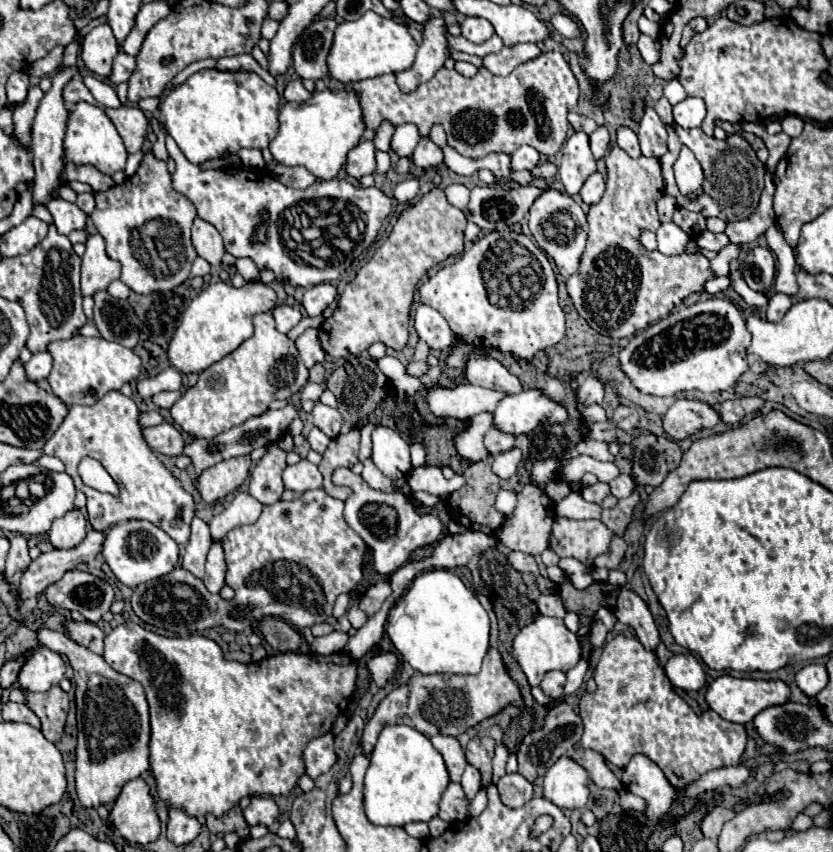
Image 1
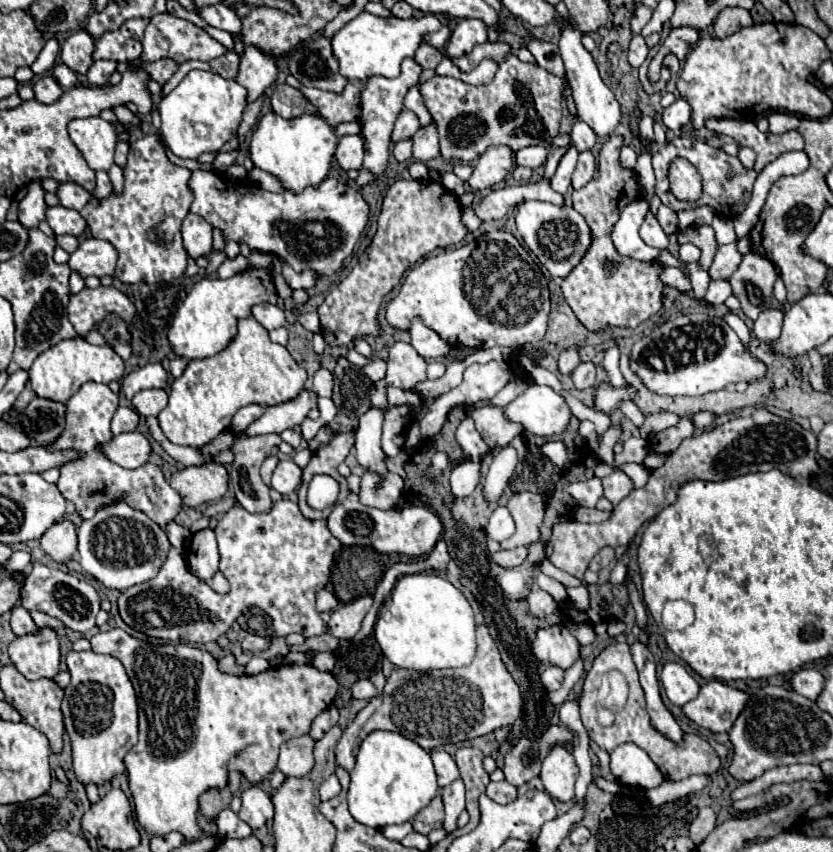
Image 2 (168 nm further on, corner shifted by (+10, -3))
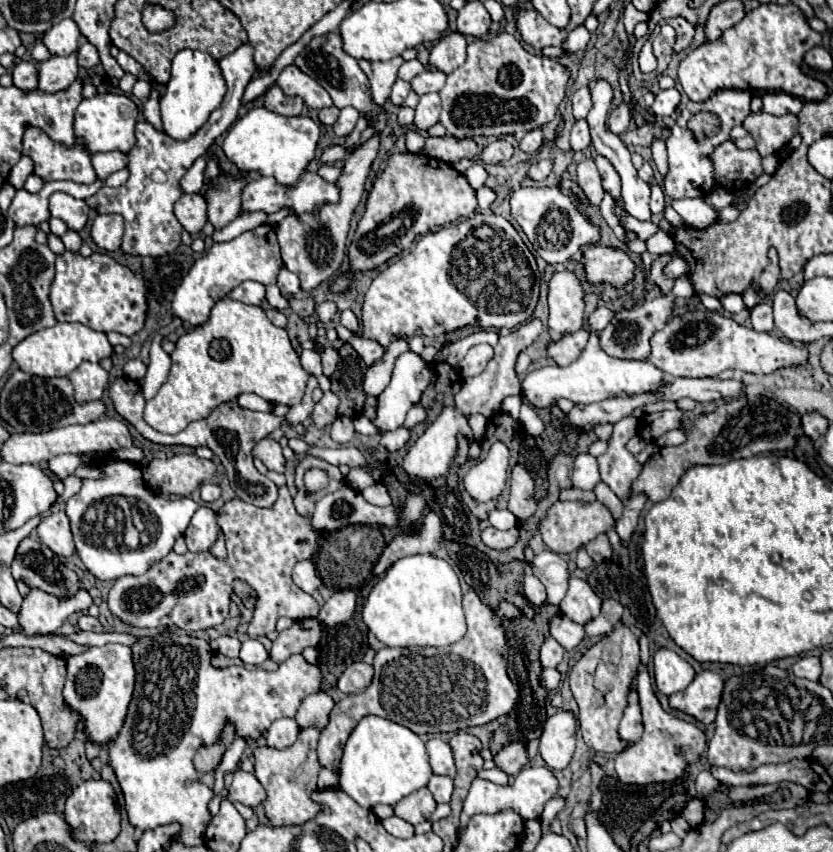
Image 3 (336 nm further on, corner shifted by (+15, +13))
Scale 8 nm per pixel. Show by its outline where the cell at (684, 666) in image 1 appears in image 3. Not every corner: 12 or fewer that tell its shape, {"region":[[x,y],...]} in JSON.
{"region":[[657,650],[655,684],[665,696],[695,678],[691,664],[673,650]]}

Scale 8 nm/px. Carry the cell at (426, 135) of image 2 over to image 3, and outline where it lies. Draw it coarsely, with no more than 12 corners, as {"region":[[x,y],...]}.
{"region":[[423,94],[415,108],[415,128],[427,132],[439,122],[441,100]]}

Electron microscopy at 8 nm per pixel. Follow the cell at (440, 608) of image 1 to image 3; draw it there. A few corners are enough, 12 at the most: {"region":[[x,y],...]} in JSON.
{"region":[[405,556],[363,622],[391,648],[465,636],[461,586],[435,556]]}

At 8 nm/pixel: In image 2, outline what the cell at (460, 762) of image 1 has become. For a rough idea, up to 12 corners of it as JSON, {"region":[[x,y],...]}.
{"region":[[432,750],[440,788],[460,778],[454,758],[444,750]]}

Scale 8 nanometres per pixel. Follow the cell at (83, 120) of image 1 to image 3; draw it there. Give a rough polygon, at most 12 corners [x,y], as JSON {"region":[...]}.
{"region":[[123,94],[85,98],[75,138],[89,154],[129,152],[137,104]]}

